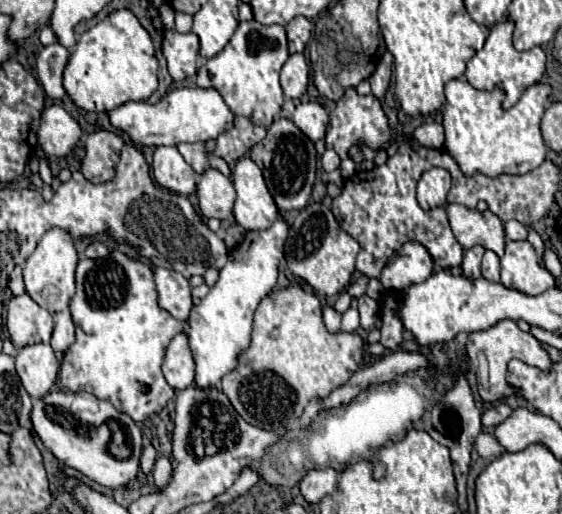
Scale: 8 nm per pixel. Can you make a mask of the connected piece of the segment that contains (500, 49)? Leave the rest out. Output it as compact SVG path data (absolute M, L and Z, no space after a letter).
M505 21L505 23L497 23L487 41L485 41L485 47L481 51L477 51L473 55L473 59L467 63L467 71L465 71L465 77L469 83L473 83L475 87L485 87L485 83L495 83L497 89L501 89L505 93L505 99L503 99L503 109L511 109L521 93L539 83L543 73L545 73L545 53L541 47L533 47L529 51L515 51L513 45L511 45L511 35L513 35L513 21Z

